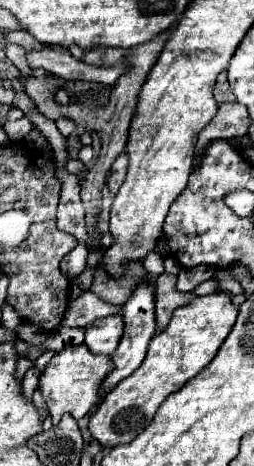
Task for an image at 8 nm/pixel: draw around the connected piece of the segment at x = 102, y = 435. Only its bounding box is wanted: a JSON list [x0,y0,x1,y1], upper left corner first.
[88,292,238,448]

